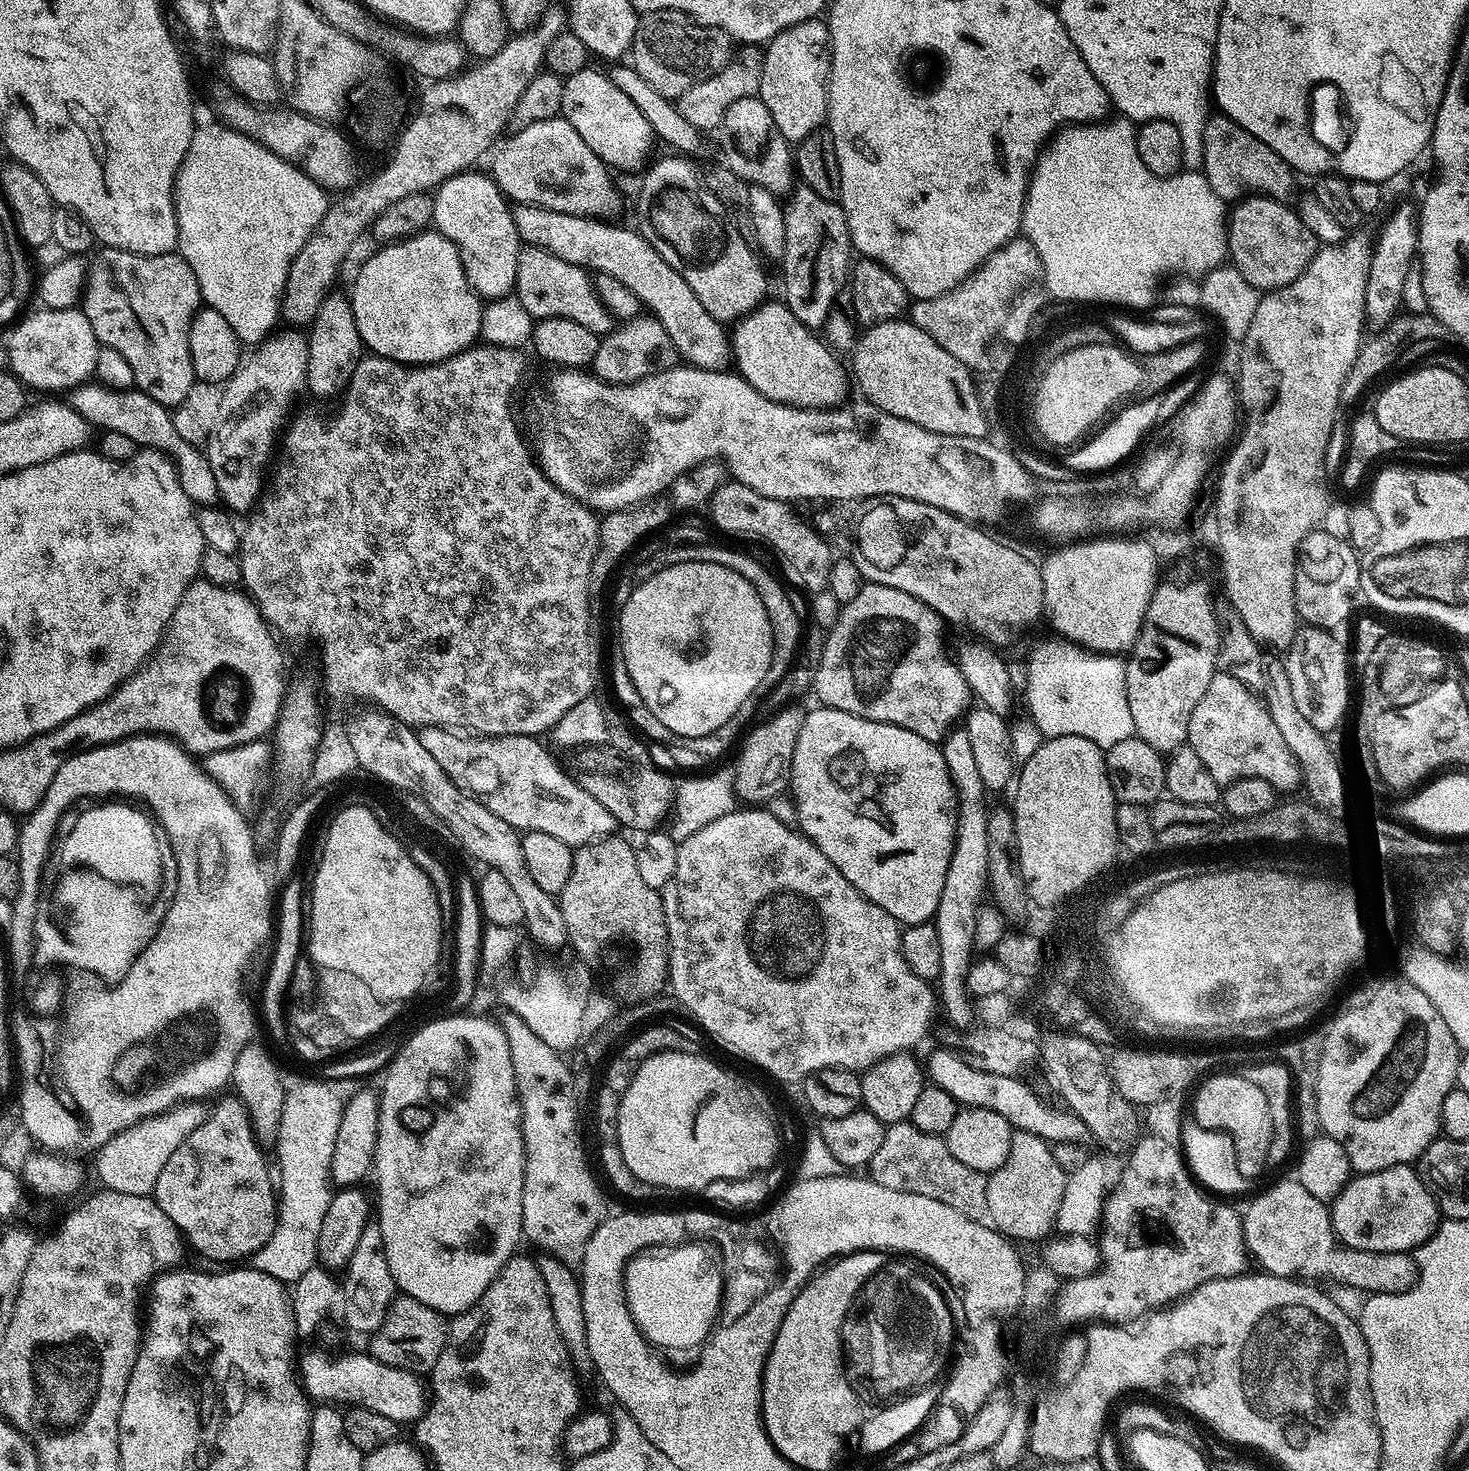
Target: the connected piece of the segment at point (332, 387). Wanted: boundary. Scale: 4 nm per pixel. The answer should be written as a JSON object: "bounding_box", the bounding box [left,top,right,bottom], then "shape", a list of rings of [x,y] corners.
{"bounding_box":[306,290,362,400],"shape":[[[339,290],[333,291],[324,299],[318,314],[312,319],[306,332],[308,338],[308,383],[307,391],[313,392],[320,400],[331,396],[339,397],[345,391],[362,358],[362,345],[358,326],[354,322],[352,301]]]}

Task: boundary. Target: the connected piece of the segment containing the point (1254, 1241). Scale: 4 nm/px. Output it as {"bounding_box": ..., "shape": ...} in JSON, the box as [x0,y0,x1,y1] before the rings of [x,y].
{"bounding_box":[1242,1178,1418,1294],"shape":[[[1292,1178],[1292,1180],[1280,1180],[1273,1188],[1268,1188],[1248,1209],[1243,1209],[1242,1219],[1244,1221],[1244,1246],[1248,1249],[1249,1257],[1253,1261],[1256,1260],[1261,1264],[1263,1271],[1270,1276],[1286,1276],[1289,1278],[1316,1278],[1312,1276],[1329,1276],[1336,1284],[1345,1284],[1348,1288],[1357,1288],[1363,1294],[1402,1294],[1409,1292],[1416,1286],[1418,1273],[1416,1271],[1416,1257],[1415,1255],[1406,1252],[1367,1252],[1366,1250],[1358,1250],[1357,1248],[1345,1248],[1338,1246],[1336,1233],[1332,1230],[1332,1217],[1330,1215],[1330,1208],[1327,1203],[1318,1198],[1314,1198],[1314,1194],[1310,1194],[1310,1190],[1306,1190],[1306,1186],[1302,1186],[1299,1179]]]}

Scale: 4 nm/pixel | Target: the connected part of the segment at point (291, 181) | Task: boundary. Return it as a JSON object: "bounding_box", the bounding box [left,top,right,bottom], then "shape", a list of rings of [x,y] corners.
{"bounding_box":[172,122,330,346],"shape":[[[213,122],[213,124],[206,125],[205,128],[197,127],[193,131],[190,150],[186,150],[186,158],[176,172],[172,201],[176,207],[178,254],[188,263],[190,270],[194,270],[194,278],[198,278],[201,301],[207,307],[218,310],[218,314],[222,314],[222,318],[226,318],[226,322],[230,322],[234,334],[238,334],[241,345],[255,346],[260,341],[268,339],[280,316],[280,297],[284,295],[288,267],[292,265],[298,250],[302,250],[306,238],[310,238],[310,234],[318,226],[318,222],[322,222],[322,214],[326,214],[330,203],[329,193],[320,188],[312,178],[302,174],[302,170],[298,170],[290,162],[278,158],[278,154],[266,150],[266,146],[254,142],[254,138],[246,138],[246,134],[238,134],[232,128],[225,128],[223,124]]]}

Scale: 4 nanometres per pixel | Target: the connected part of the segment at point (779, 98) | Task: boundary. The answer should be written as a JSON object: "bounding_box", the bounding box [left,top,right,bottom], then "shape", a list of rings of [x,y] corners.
{"bounding_box":[759,18,832,142],"shape":[[[817,18],[798,22],[782,30],[764,48],[762,86],[759,99],[770,110],[774,126],[784,139],[799,142],[825,123],[828,114],[828,71],[832,68],[832,50],[828,26]]]}

